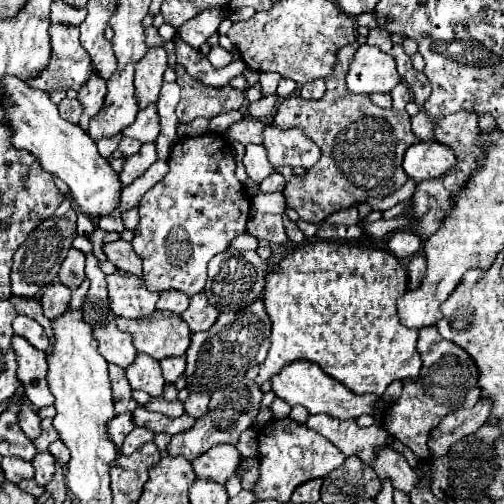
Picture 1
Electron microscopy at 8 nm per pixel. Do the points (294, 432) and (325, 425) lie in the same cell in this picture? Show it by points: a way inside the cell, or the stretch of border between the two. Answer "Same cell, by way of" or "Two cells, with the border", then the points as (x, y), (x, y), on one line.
Two cells, with the border (305, 423), (307, 428), (315, 430), (315, 432), (330, 440), (346, 457)

